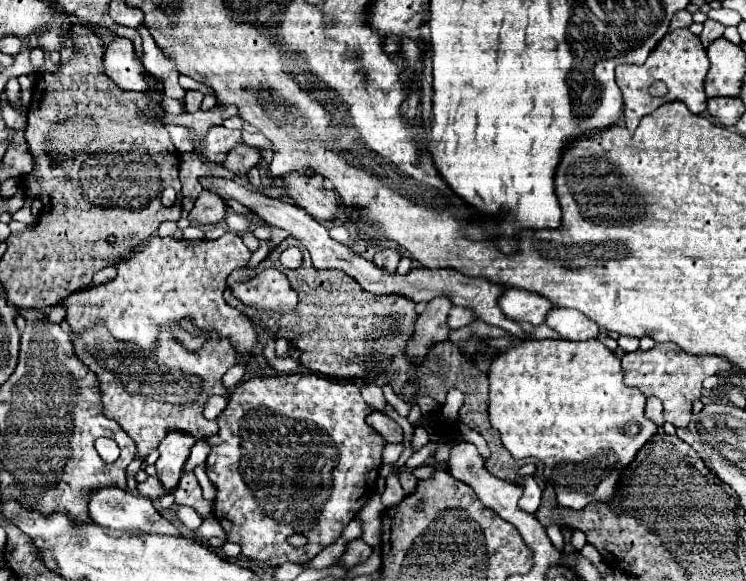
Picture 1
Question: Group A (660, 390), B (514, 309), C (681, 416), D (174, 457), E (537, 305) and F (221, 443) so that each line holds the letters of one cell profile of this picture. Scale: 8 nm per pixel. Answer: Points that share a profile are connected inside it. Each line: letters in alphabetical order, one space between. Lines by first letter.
A C
B E
D
F

